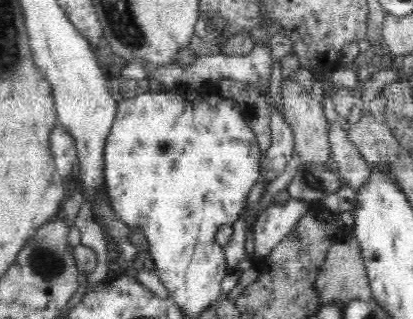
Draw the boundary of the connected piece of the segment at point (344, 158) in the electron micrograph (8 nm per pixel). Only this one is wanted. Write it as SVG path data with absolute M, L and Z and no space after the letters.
M338 120L327 126L331 145L331 164L337 169L344 184L357 190L367 183L373 170L348 139L347 132L340 123Z

